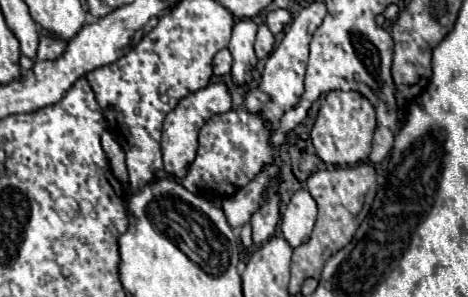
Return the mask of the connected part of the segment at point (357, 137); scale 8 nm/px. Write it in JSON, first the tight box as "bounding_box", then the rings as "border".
{"bounding_box":[310,91,376,167],"border":[[[330,91],[318,111],[310,139],[318,157],[324,163],[346,167],[366,163],[372,149],[372,135],[376,129],[376,109],[358,91]]]}

